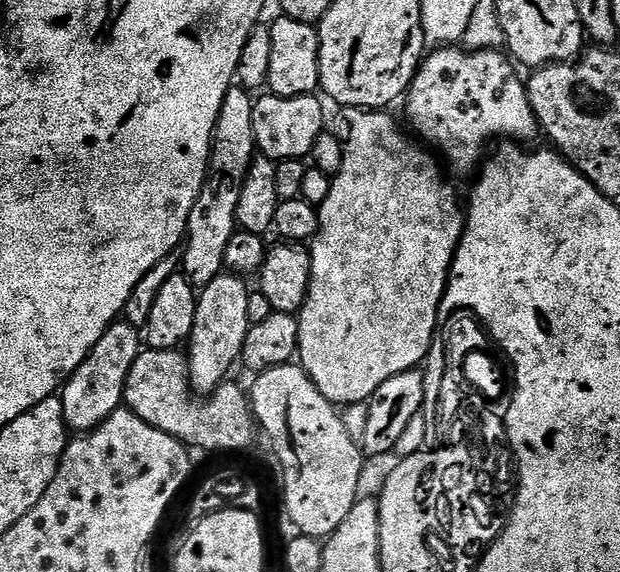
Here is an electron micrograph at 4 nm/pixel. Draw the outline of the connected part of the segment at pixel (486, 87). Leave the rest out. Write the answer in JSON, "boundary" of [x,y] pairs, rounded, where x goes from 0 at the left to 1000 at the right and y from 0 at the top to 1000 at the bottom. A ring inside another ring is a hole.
{"boundary":[[[702,84],[674,115],[674,129],[669,131],[652,171],[655,198],[661,203],[669,229],[676,233],[673,238],[689,255],[702,253],[710,266],[719,267],[726,281],[761,280],[789,240],[827,243],[835,250],[860,248],[855,245],[871,233],[868,205],[858,194],[858,180],[848,164],[848,142],[835,136],[827,110],[797,86],[771,86],[766,93],[756,93],[745,84]]]}

